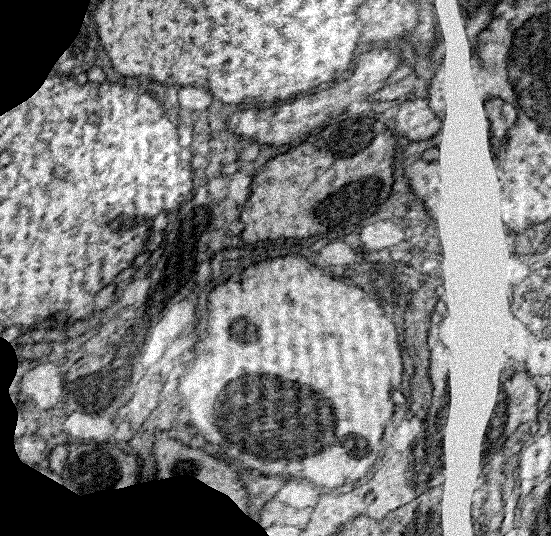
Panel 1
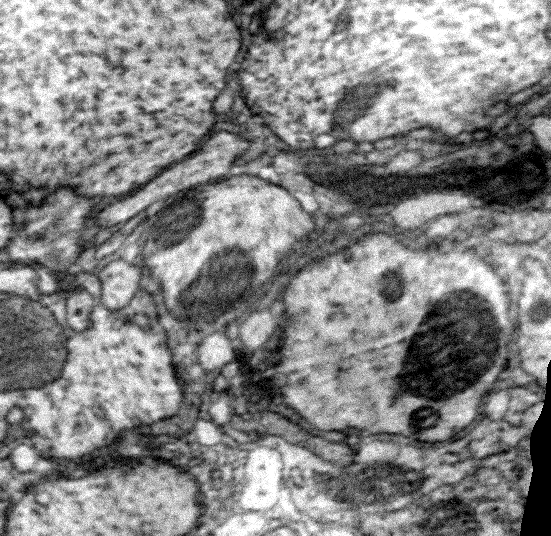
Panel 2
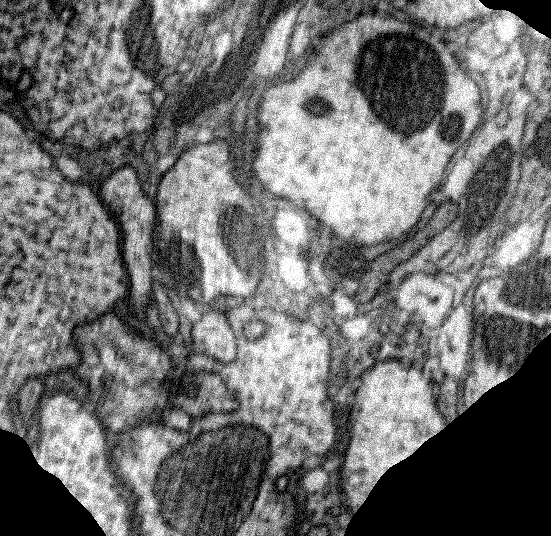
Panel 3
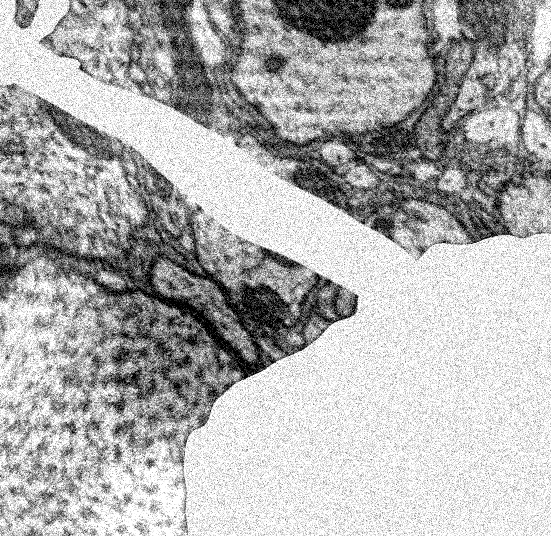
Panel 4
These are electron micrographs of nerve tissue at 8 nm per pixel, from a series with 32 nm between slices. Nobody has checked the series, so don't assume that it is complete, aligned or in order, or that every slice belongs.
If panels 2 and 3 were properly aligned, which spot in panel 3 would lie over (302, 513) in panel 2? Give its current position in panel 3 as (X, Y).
(473, 269)

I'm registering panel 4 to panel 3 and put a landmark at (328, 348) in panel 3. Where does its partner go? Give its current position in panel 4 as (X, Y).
(446, 215)

